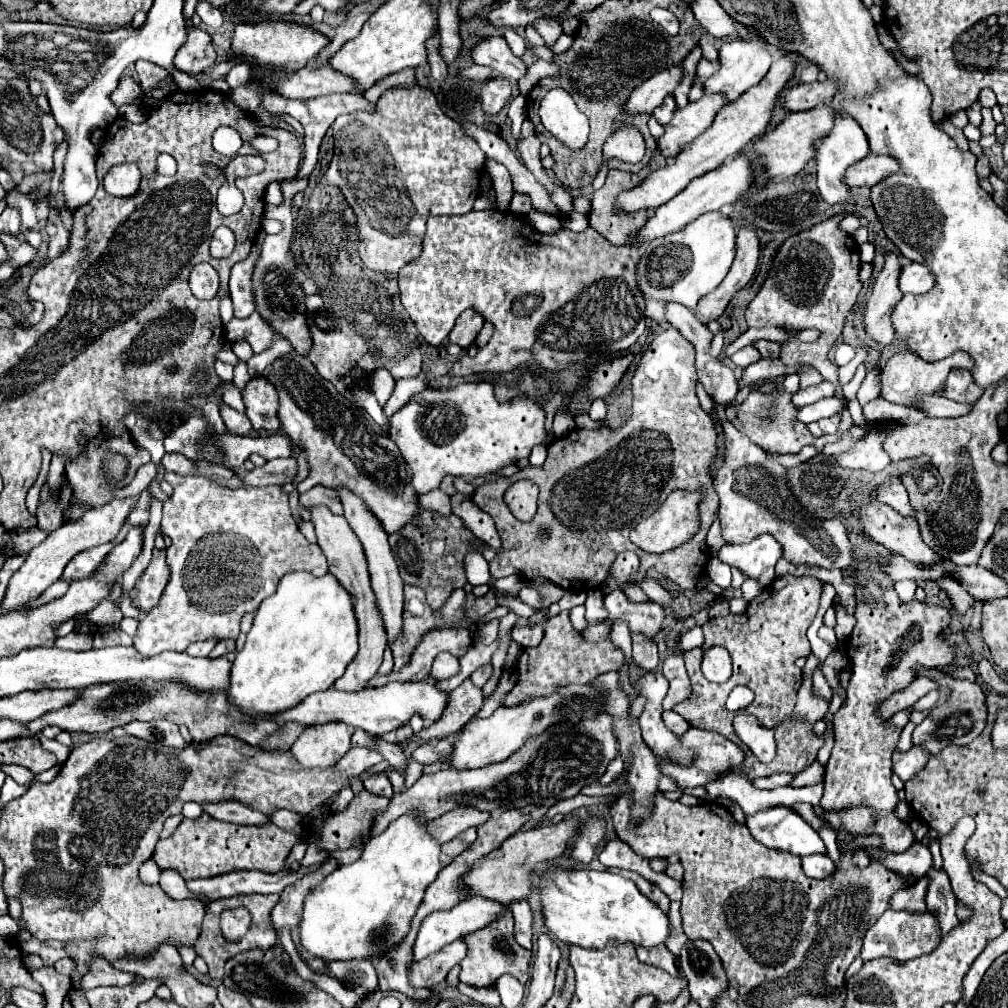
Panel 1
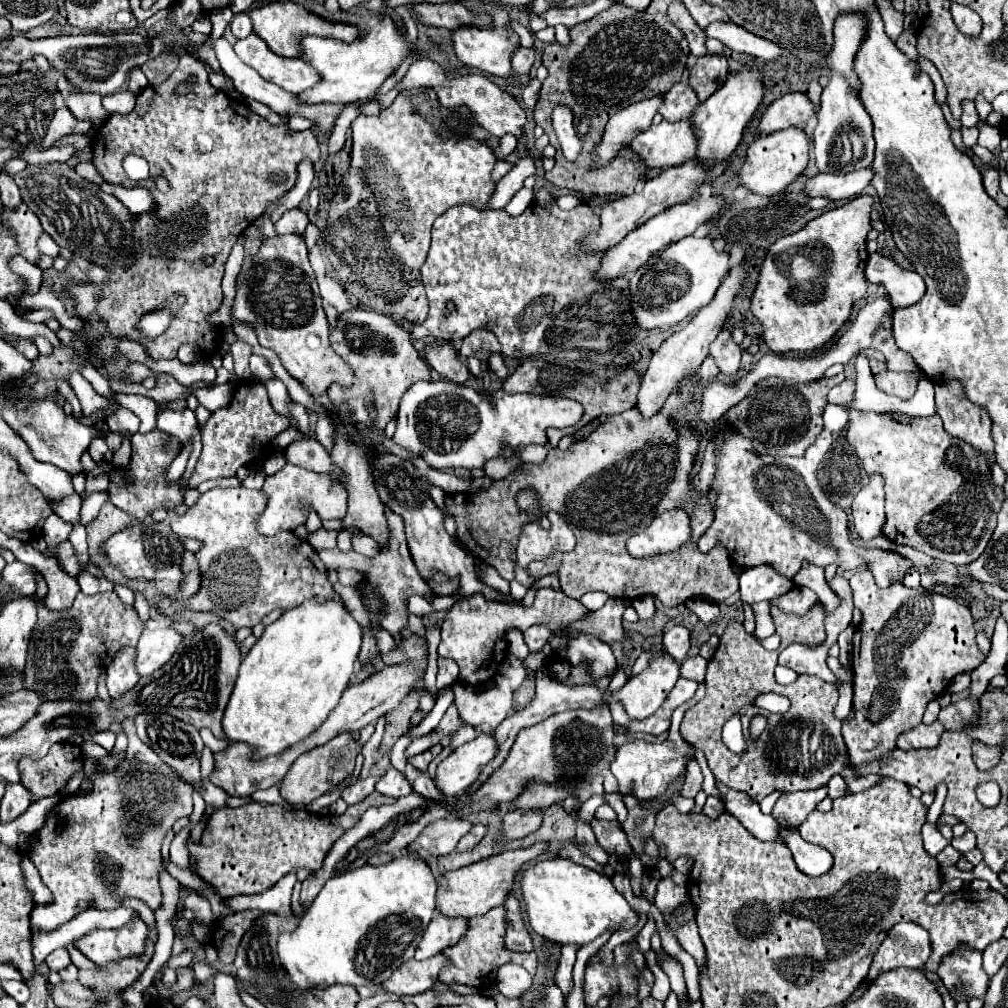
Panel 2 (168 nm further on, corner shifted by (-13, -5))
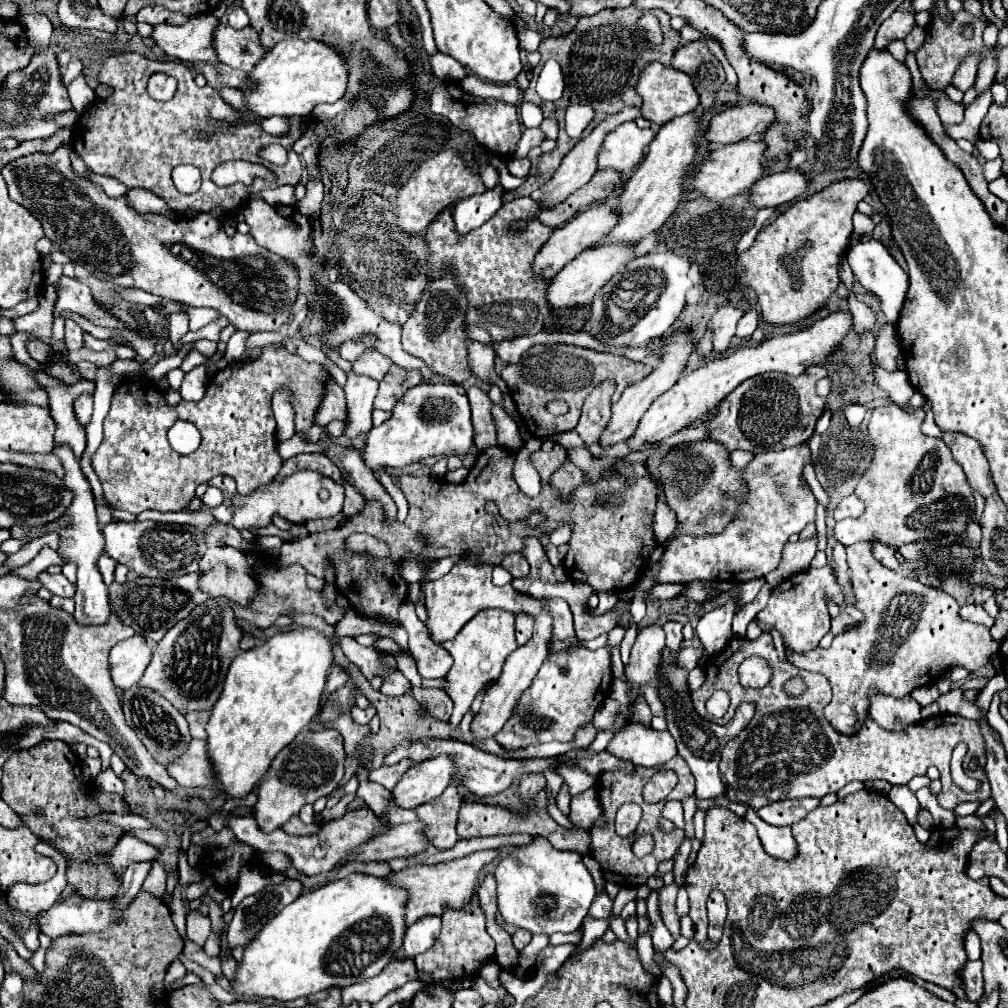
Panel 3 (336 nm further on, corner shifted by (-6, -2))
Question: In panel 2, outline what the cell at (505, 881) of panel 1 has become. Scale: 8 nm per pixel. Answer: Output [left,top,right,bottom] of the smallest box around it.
[437,843,547,919]

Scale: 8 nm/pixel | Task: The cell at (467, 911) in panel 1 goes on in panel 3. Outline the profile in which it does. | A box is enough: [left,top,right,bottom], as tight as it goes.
[404,916,442,958]

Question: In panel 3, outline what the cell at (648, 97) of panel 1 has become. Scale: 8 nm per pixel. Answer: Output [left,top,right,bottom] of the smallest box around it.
[540,106,640,210]

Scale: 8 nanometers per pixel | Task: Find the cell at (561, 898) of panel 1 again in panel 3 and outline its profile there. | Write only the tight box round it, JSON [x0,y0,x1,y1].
[494,836,596,934]

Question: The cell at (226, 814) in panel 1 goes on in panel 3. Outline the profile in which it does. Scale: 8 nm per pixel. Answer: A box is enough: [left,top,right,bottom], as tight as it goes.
[124,686,192,768]

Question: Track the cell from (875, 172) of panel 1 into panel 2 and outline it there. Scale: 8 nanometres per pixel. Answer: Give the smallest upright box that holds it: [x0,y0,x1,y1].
[803,169,871,201]

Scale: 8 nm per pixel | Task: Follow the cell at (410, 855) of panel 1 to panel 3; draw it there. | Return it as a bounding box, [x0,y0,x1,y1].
[232,872,408,1000]

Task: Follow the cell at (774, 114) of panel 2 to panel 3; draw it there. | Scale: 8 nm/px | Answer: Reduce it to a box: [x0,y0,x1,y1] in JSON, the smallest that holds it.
[706,104,776,144]

